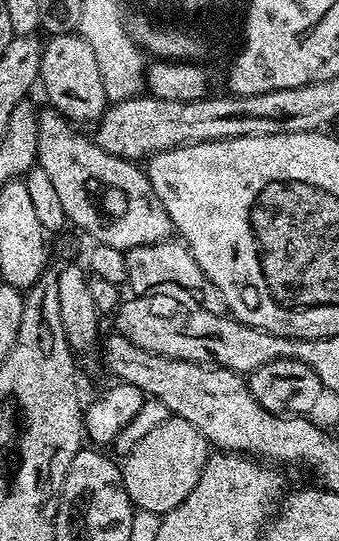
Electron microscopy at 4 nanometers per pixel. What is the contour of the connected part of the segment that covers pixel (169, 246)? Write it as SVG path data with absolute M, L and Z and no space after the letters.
M154 240L144 246L135 246L125 251L125 263L129 273L127 286L133 289L132 293L137 296L170 298L181 306L202 306L209 314L224 315L225 302L211 284L211 280L207 280L199 264L195 264L188 249L180 241L171 241L173 240Z

